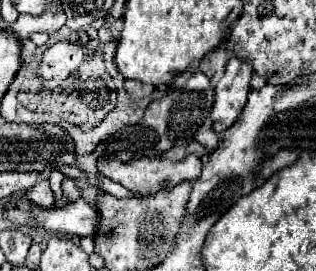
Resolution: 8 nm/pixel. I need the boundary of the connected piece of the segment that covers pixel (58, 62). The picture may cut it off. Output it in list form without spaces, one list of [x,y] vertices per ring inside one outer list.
[[[54,43],[42,57],[40,63],[40,75],[46,77],[44,85],[46,87],[54,87],[56,85],[56,73],[54,69],[78,69],[78,65],[82,63],[82,49],[74,43]]]

